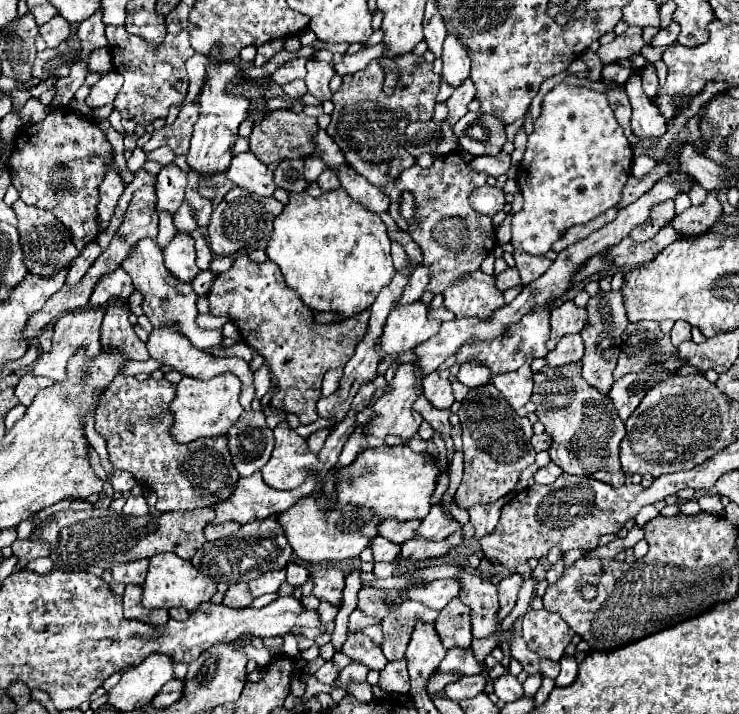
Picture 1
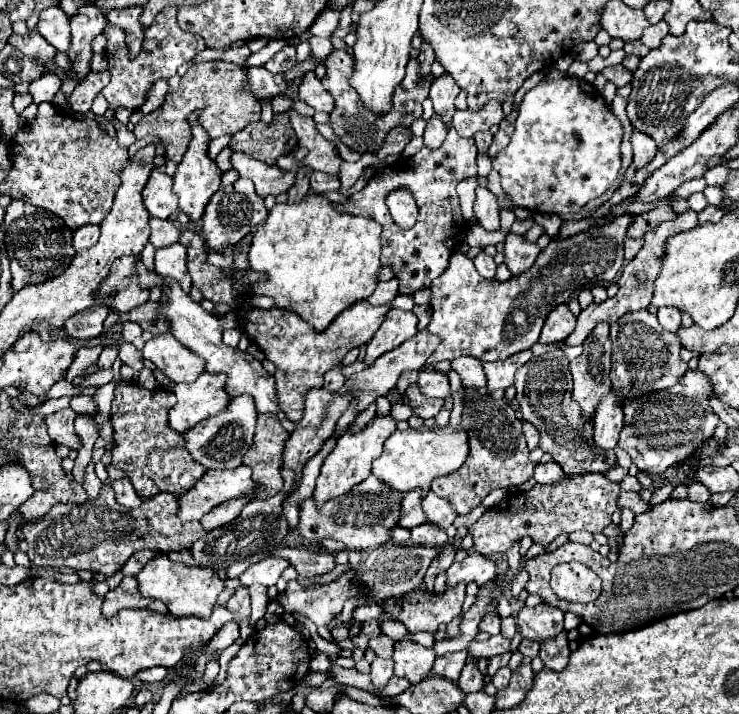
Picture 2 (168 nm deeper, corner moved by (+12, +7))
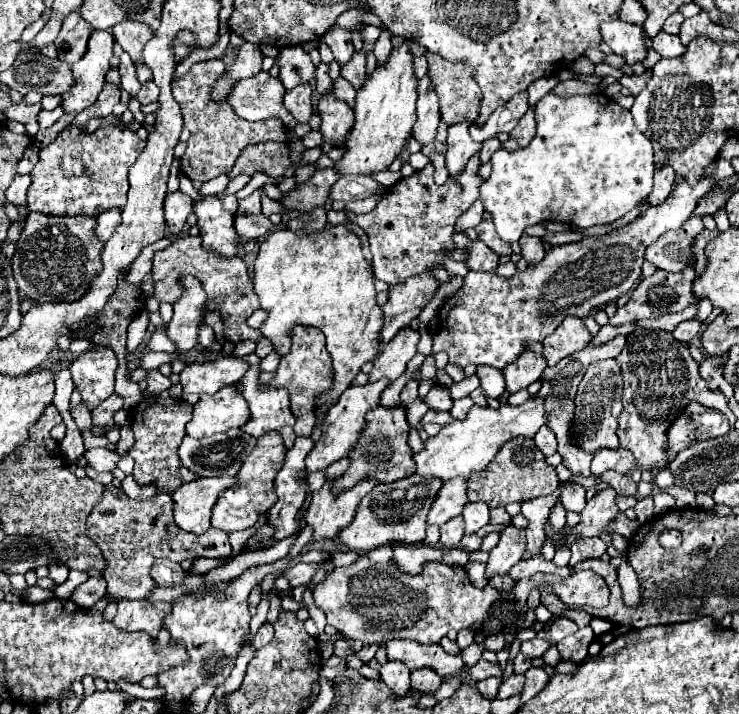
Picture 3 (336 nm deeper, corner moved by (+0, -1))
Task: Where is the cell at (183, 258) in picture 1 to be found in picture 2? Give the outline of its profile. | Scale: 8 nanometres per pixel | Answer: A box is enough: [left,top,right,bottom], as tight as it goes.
[154,242,192,292]

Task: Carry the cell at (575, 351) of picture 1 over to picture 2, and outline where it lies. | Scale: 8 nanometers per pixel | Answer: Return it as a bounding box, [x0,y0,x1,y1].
[564,210,698,346]

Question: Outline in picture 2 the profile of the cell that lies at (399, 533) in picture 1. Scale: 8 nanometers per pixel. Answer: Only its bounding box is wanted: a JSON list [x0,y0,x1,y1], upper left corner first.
[398,492,426,528]

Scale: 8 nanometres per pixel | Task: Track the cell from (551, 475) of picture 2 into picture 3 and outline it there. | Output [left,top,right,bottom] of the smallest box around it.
[562,484,586,512]

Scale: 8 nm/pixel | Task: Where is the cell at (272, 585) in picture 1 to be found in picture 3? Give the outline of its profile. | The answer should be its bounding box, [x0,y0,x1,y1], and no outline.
[284,562,320,586]

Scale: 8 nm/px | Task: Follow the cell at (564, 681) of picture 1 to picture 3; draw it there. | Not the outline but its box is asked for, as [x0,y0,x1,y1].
[556,626,596,662]

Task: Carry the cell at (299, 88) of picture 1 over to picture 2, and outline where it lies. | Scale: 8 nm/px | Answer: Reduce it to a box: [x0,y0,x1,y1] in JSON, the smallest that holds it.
[246,68,288,100]

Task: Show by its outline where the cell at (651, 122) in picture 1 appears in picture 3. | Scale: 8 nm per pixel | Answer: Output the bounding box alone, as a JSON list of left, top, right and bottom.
[648,166,676,206]

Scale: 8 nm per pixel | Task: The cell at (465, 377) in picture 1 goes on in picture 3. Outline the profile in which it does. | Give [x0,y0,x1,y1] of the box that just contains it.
[478,366,506,398]

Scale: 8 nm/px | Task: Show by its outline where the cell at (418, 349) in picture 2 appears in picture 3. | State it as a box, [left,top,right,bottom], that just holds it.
[306,380,388,472]

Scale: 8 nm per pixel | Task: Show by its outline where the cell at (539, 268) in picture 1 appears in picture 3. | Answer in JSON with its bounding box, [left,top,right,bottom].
[520,234,544,264]

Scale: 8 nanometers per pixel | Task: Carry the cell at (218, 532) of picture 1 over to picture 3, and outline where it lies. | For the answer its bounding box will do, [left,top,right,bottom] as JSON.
[212,432,284,532]

